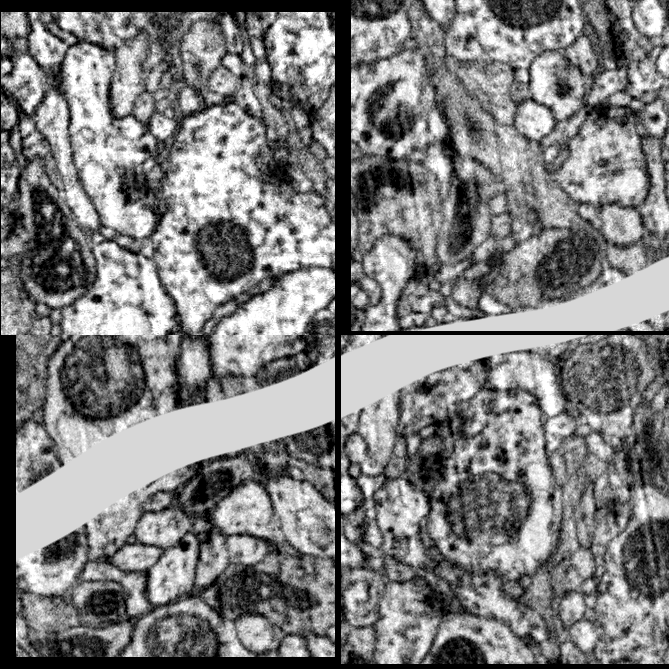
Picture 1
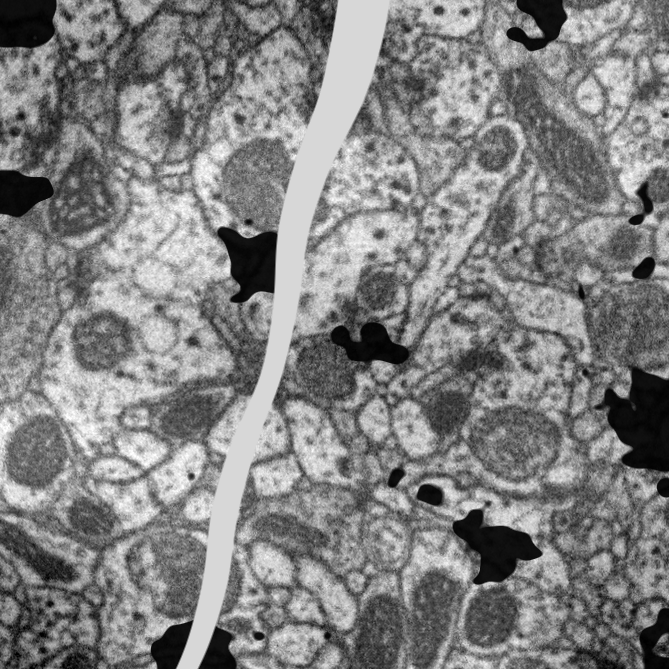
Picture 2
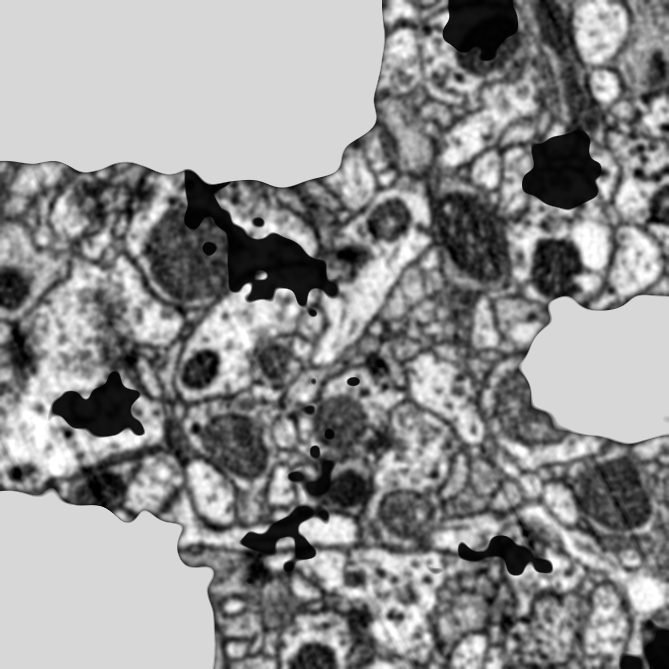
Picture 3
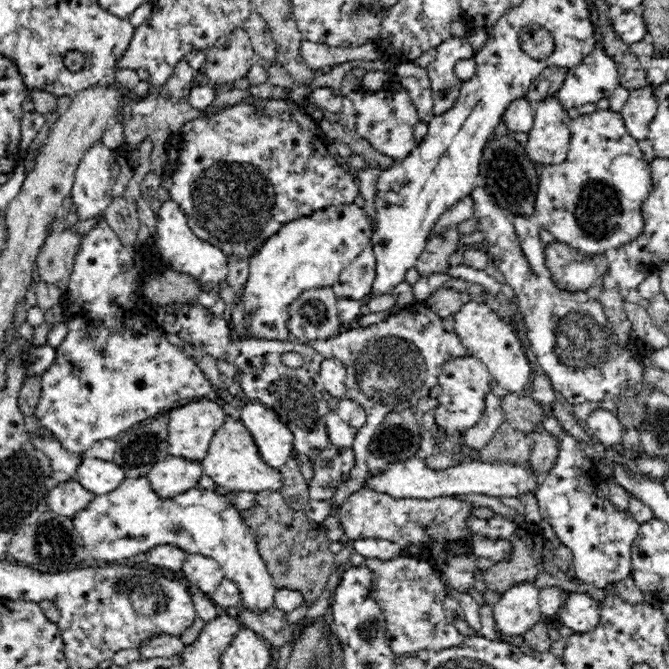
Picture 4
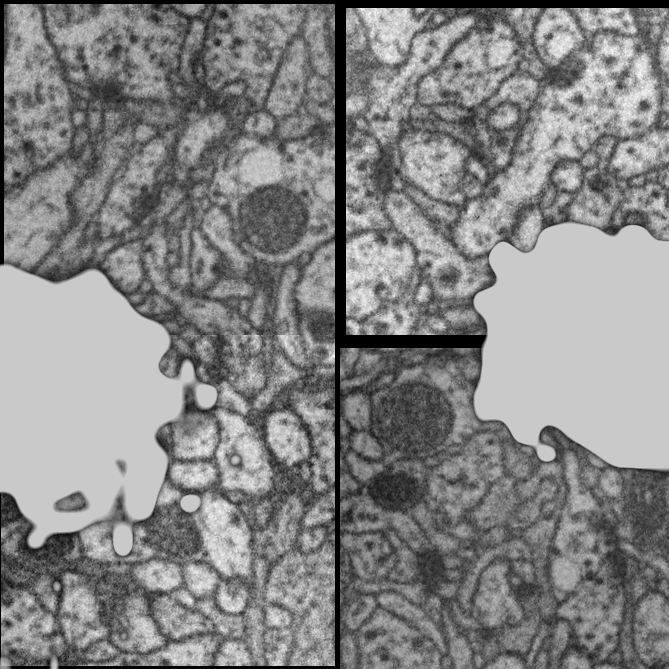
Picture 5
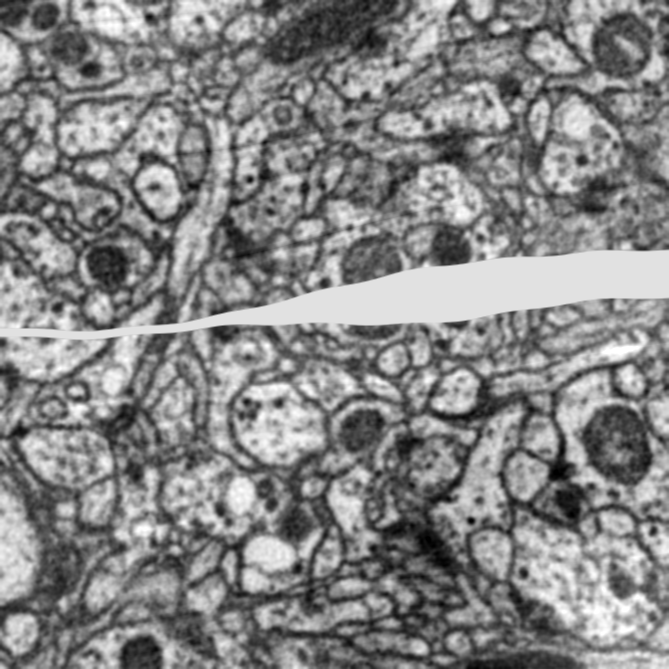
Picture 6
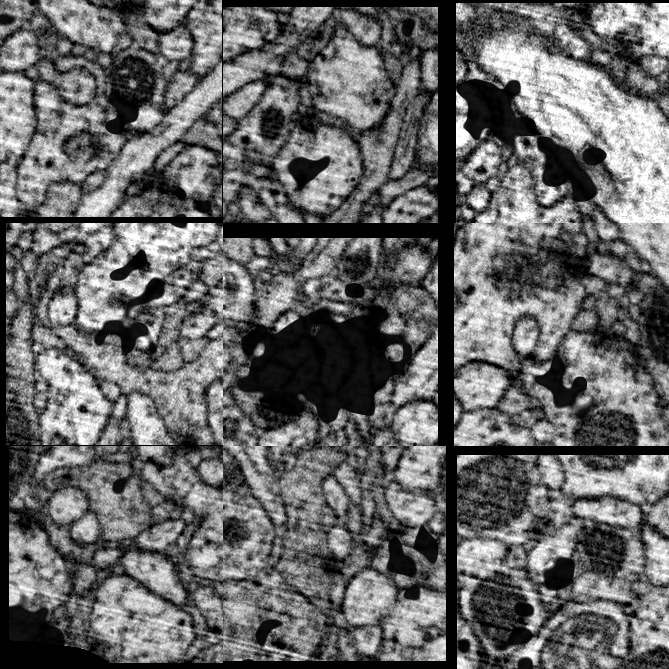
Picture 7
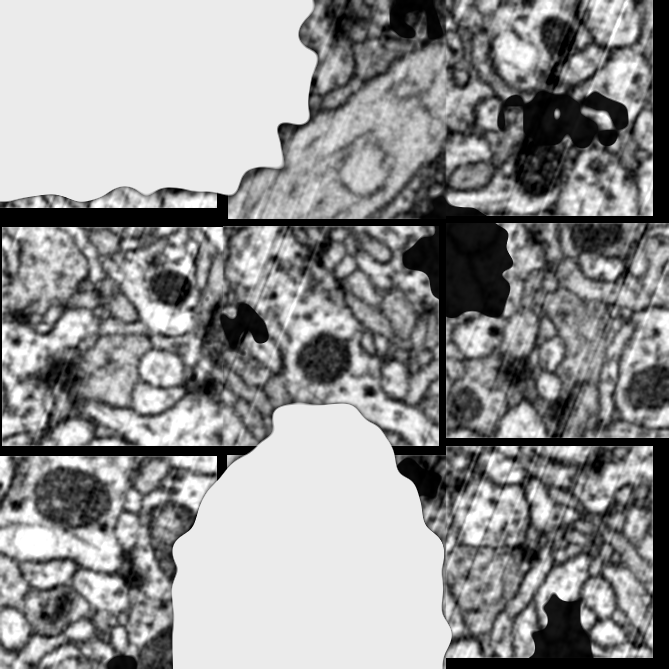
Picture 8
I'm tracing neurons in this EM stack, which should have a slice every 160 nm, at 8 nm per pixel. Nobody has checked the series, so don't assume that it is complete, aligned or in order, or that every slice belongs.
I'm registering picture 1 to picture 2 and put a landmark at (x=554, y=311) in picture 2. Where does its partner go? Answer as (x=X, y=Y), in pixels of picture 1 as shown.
(x=518, y=369)

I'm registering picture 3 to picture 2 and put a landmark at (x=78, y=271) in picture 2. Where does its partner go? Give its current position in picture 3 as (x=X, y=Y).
(x=16, y=342)

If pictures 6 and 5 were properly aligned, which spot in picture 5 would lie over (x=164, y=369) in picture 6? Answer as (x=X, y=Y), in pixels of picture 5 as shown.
(x=478, y=196)

